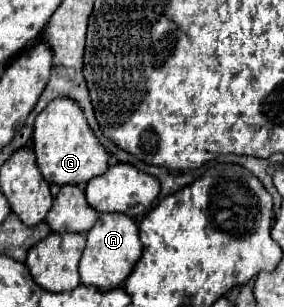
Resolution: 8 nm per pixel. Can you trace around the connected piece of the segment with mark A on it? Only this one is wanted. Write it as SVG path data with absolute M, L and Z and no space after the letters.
M102 213L96 225L88 231L88 243L80 259L80 281L86 287L96 287L98 291L108 291L112 287L122 287L132 273L136 261L142 255L142 243L138 239L138 227L134 219L122 213Z

